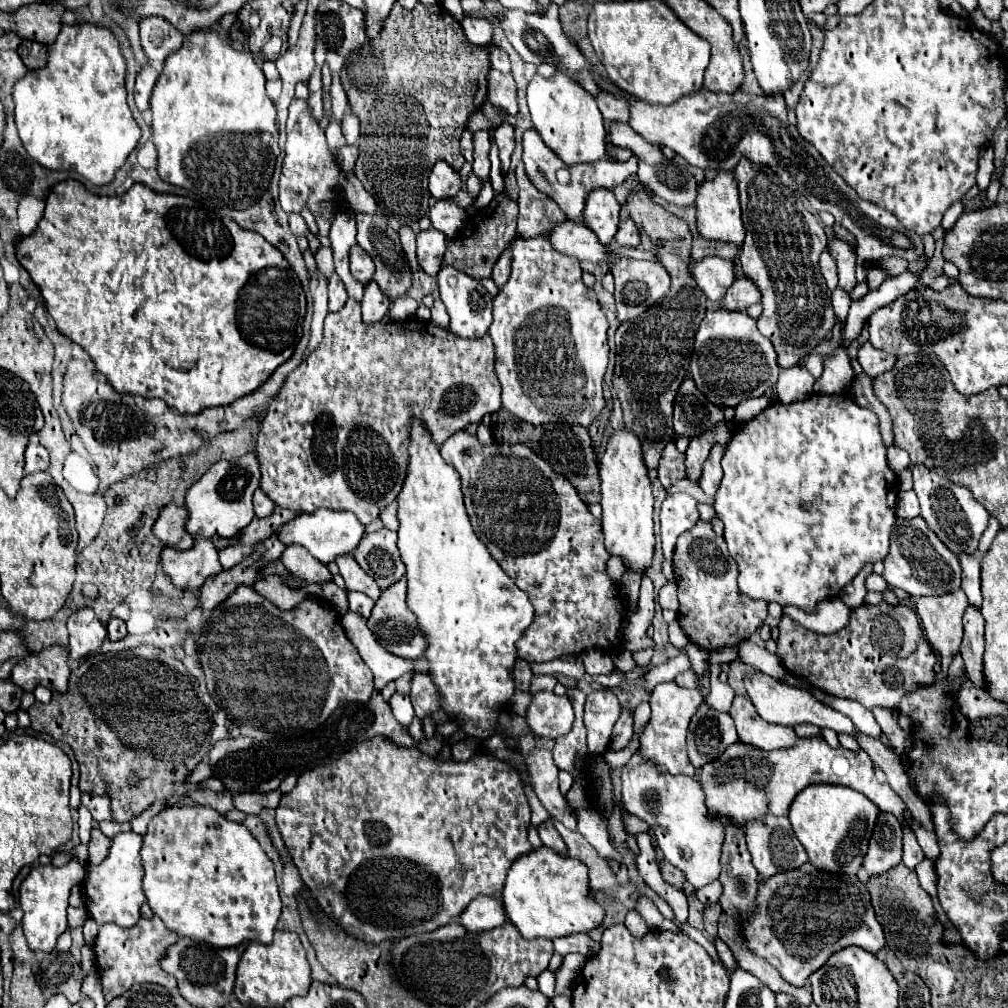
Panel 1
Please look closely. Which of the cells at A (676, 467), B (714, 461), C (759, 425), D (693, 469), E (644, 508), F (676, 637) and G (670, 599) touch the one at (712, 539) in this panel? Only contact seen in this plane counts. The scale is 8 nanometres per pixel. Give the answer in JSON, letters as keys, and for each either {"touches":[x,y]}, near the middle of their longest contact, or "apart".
{"A":"apart","B":"apart","C":{"touches":[738,575]},"D":"apart","E":"apart","F":{"touches":[682,628]},"G":{"touches":[677,596]}}

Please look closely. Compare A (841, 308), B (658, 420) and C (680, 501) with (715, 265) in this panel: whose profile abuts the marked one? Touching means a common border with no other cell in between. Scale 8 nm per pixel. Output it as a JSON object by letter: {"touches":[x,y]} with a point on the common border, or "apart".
{"A":"apart","B":{"touches":[697,283]},"C":"apart"}

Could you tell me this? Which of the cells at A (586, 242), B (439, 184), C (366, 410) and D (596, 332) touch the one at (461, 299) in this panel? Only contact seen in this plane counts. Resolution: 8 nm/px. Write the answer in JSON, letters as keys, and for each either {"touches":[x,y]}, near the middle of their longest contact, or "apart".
{"A":"apart","B":"apart","C":{"touches":[463,337]},"D":{"touches":[491,316]}}

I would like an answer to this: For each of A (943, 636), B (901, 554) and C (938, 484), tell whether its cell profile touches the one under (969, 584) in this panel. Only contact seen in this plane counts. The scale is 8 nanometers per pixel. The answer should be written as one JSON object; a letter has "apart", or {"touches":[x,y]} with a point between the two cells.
{"A":{"touches":[966,595]},"B":{"touches":[961,572]},"C":{"touches":[967,554]}}

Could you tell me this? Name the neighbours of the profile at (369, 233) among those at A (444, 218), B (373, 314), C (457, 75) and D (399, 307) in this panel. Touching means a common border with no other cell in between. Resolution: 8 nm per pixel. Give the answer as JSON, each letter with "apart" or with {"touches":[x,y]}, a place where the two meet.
{"A":"apart","B":{"touches":[381,289]},"C":{"touches":[387,220]},"D":{"touches":[399,298]}}

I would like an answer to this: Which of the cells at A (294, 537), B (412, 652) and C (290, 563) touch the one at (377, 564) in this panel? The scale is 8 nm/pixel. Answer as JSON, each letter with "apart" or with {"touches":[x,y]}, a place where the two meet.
{"A":{"touches":[358,543]},"B":{"touches":[393,583]},"C":"apart"}

